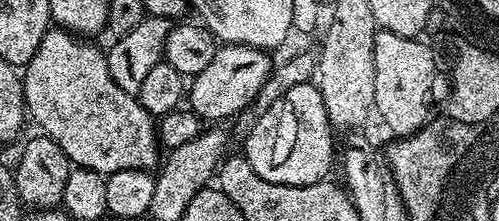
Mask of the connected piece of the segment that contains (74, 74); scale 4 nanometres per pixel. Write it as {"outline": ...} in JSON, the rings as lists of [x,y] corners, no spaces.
{"outline":[[[50,27],[39,42],[39,48],[29,64],[23,68],[25,85],[25,107],[30,121],[38,124],[40,131],[49,136],[67,154],[70,165],[90,168],[102,174],[143,168],[153,170],[158,167],[159,128],[155,118],[137,101],[136,96],[124,92],[111,78],[109,57],[88,39],[63,28]]]}

